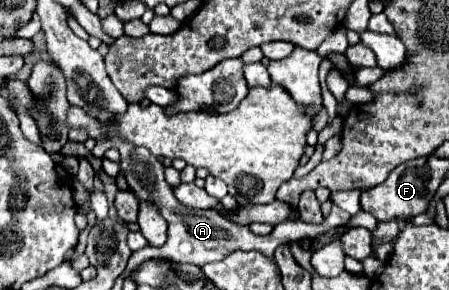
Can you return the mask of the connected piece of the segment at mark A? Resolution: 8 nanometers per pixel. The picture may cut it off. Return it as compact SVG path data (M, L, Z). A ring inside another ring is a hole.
M111 132L109 136L97 140L97 144L93 148L93 154L97 158L101 158L103 152L109 150L109 148L119 150L119 154L121 154L121 160L119 160L121 174L125 176L125 180L131 186L131 192L137 196L137 200L153 204L159 210L159 214L167 220L167 226L169 226L169 232L167 232L169 238L167 238L165 246L163 248L143 248L143 250L133 252L131 258L129 258L129 264L127 264L129 270L135 270L135 266L139 266L139 262L143 262L143 258L155 258L155 256L175 260L175 262L191 262L191 264L197 264L197 266L205 266L209 262L223 260L227 254L231 254L235 250L259 250L269 258L274 258L275 248L279 244L287 244L287 242L293 242L293 240L299 242L303 238L315 238L315 236L319 236L319 234L323 234L329 229L347 226L351 218L349 213L333 205L330 214L321 224L307 224L303 220L297 220L297 222L287 220L287 222L277 224L275 230L269 236L255 236L247 226L239 226L239 224L223 218L221 214L215 214L215 210L187 210L187 206L183 206L173 196L171 186L163 178L163 164L151 152L139 154L133 142L127 142L127 138Z

